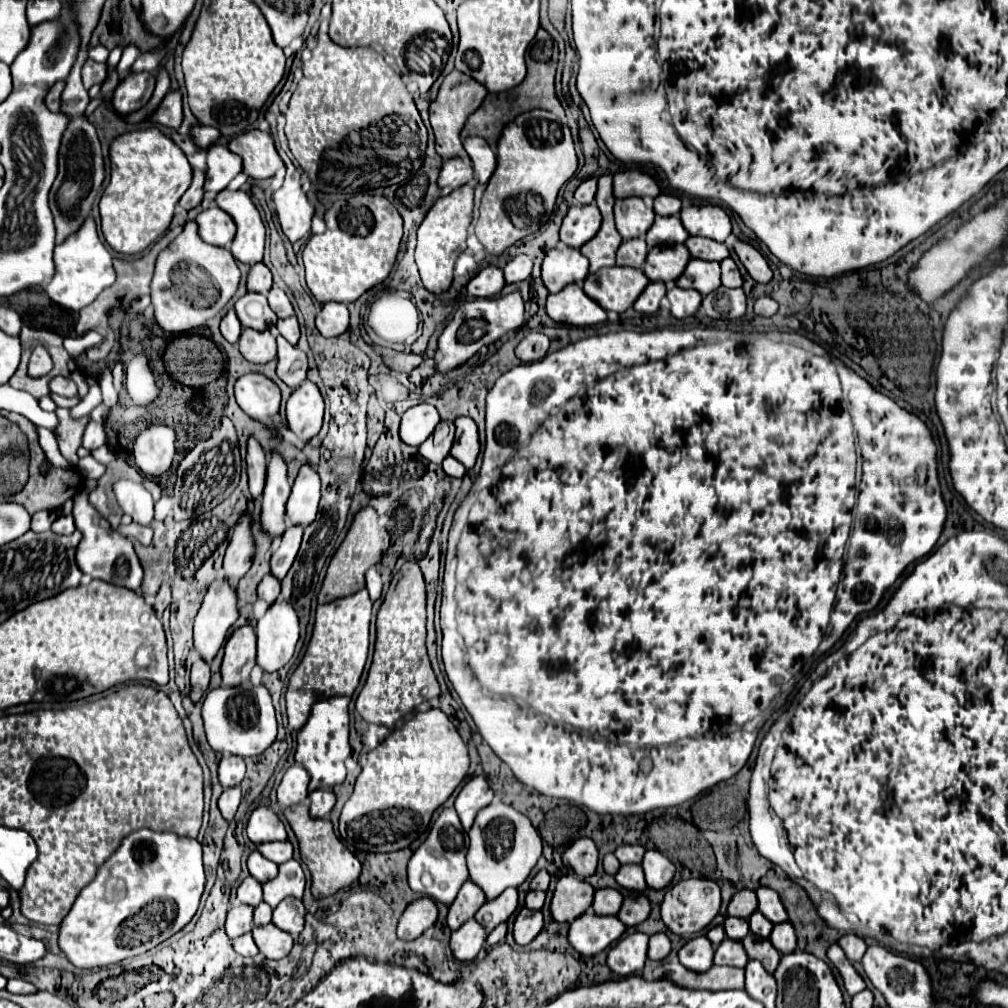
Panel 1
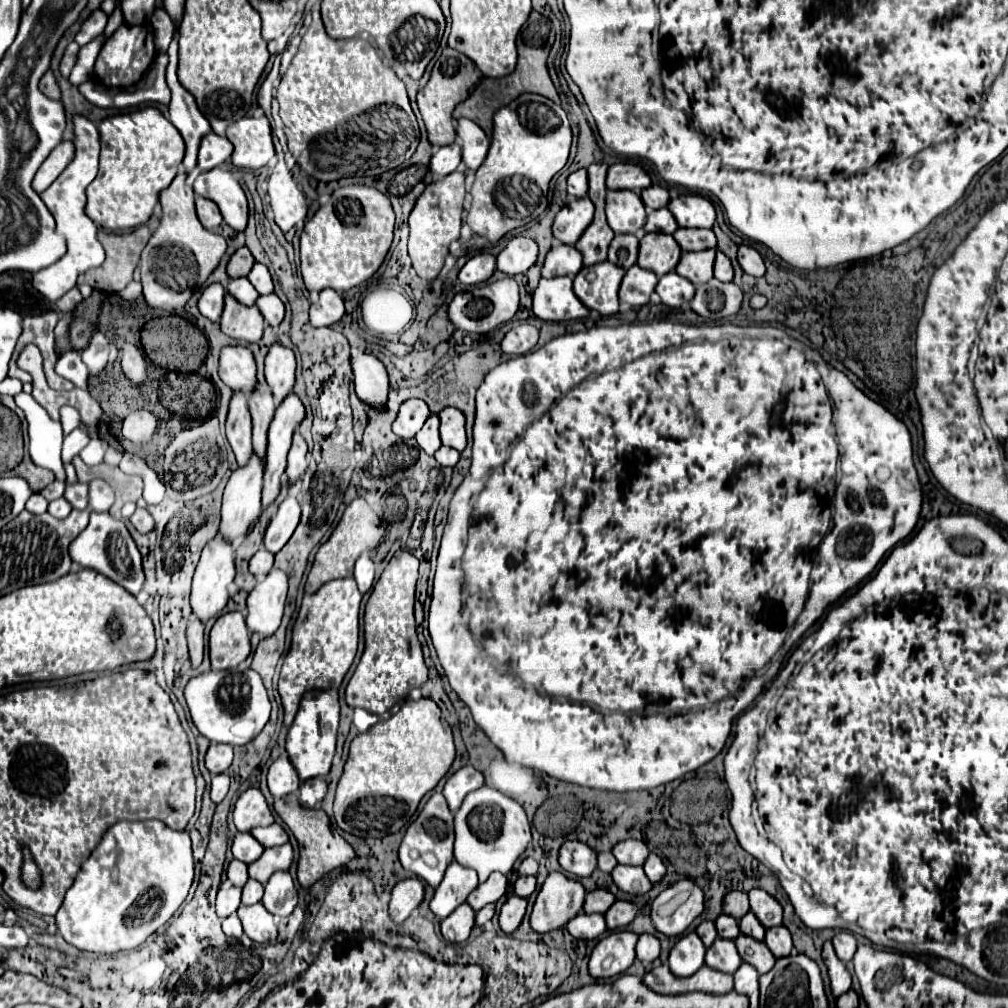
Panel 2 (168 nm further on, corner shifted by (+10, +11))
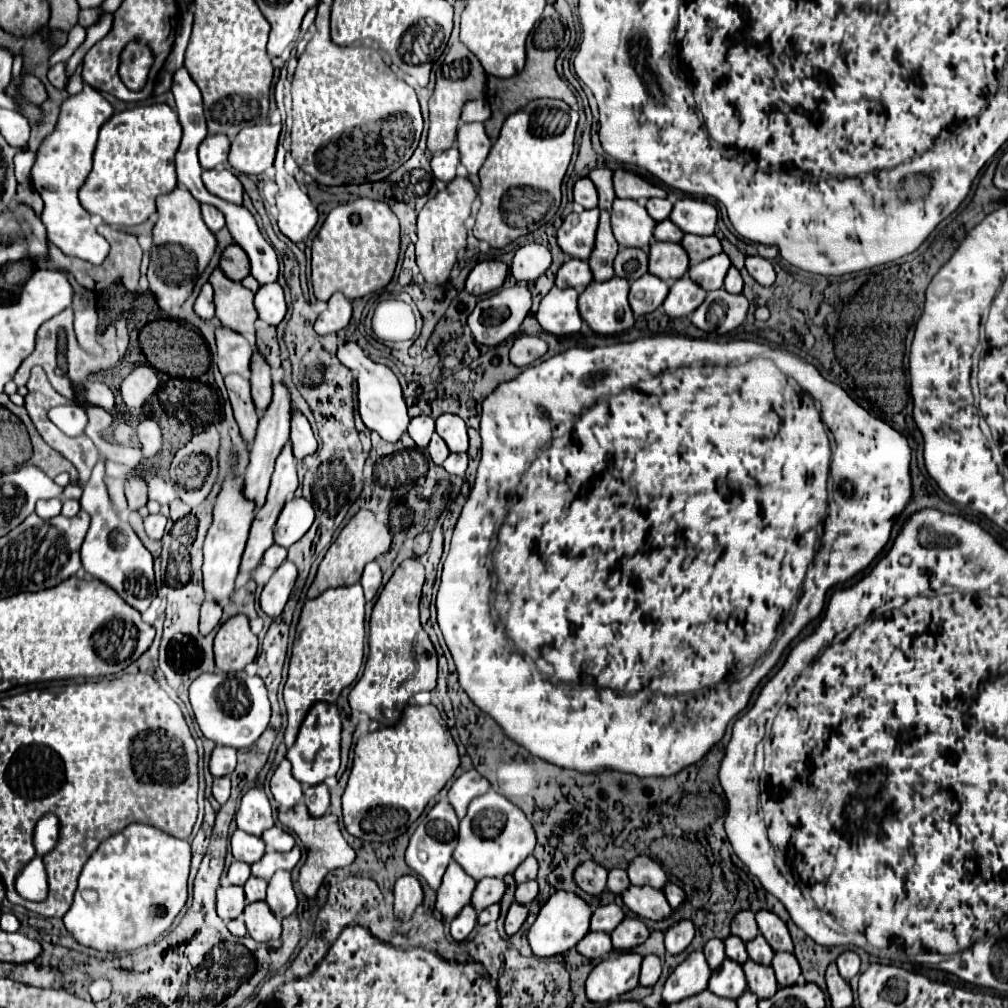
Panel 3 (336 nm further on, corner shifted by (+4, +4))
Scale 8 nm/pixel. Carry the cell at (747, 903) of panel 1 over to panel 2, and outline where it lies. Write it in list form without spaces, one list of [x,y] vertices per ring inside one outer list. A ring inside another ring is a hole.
[[[739,890],[729,892],[729,894],[725,896],[725,902],[723,902],[723,912],[729,914],[729,916],[733,916],[733,918],[737,918],[737,920],[739,920],[741,916],[745,916],[745,914],[749,912],[747,892],[739,892]]]

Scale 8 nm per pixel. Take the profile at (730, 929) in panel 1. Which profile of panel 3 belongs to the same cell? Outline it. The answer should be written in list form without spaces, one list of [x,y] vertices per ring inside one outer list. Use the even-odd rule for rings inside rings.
[[[729,935],[725,939],[725,955],[727,955],[727,959],[737,961],[739,965],[743,965],[743,961],[749,959],[749,955],[745,951],[745,943],[739,937],[735,937],[735,935]]]

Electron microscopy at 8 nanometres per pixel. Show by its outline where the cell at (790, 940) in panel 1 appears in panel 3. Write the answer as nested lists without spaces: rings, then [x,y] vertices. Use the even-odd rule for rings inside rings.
[[[775,953],[771,967],[775,971],[775,979],[777,979],[779,987],[795,985],[799,981],[801,969],[799,969],[797,959],[791,953]]]

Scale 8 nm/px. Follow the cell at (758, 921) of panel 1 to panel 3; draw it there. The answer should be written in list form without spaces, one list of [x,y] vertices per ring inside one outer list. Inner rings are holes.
[[[757,935],[753,941],[747,943],[747,953],[751,961],[761,963],[761,965],[771,965],[771,957],[775,955],[773,949],[767,945],[767,941],[763,941],[761,935]]]

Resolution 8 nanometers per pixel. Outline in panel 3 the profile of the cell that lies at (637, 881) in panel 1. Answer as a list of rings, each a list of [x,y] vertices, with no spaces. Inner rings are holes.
[[[631,885],[623,893],[623,903],[639,917],[651,919],[651,921],[663,921],[663,919],[671,917],[671,913],[673,913],[665,895],[659,893],[657,889],[651,889],[651,887]]]

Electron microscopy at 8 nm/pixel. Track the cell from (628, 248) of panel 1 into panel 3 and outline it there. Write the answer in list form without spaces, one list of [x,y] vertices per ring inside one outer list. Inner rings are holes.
[[[619,247],[613,269],[617,277],[623,277],[629,283],[633,283],[647,273],[647,253],[633,247]]]

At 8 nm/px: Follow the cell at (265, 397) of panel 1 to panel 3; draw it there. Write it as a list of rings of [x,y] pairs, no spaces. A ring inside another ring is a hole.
[[[223,325],[215,329],[215,341],[217,341],[217,365],[221,375],[239,373],[243,377],[249,377],[249,363],[253,355],[253,347],[249,345],[249,341]]]

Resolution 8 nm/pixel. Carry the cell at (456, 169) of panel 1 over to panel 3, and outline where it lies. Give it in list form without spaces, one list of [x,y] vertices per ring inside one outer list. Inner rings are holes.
[[[451,147],[451,149],[443,151],[443,153],[435,153],[433,161],[431,161],[434,177],[445,181],[445,183],[455,179],[457,165],[459,165],[459,151],[457,151],[457,147]]]

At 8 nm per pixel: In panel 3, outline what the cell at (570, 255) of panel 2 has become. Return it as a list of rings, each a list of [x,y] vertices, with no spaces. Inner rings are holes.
[[[569,259],[569,261],[565,261],[561,265],[557,277],[555,277],[555,285],[559,289],[573,287],[577,293],[581,293],[591,281],[593,281],[593,273],[589,269],[589,263],[581,261],[581,259]]]

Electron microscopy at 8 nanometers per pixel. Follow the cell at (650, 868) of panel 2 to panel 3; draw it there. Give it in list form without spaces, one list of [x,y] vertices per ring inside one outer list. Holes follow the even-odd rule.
[[[667,883],[667,887],[665,887],[665,897],[667,897],[667,901],[669,901],[669,905],[671,905],[673,909],[681,907],[683,901],[685,901],[683,889],[679,889],[675,883]]]

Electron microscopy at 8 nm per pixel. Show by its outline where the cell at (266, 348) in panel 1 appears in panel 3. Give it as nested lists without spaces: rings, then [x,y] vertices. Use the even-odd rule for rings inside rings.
[[[213,269],[213,273],[209,275],[209,283],[215,291],[215,317],[221,321],[221,325],[241,335],[253,337],[253,323],[257,319],[257,311],[253,307],[253,293],[239,281],[227,279],[221,269]]]

